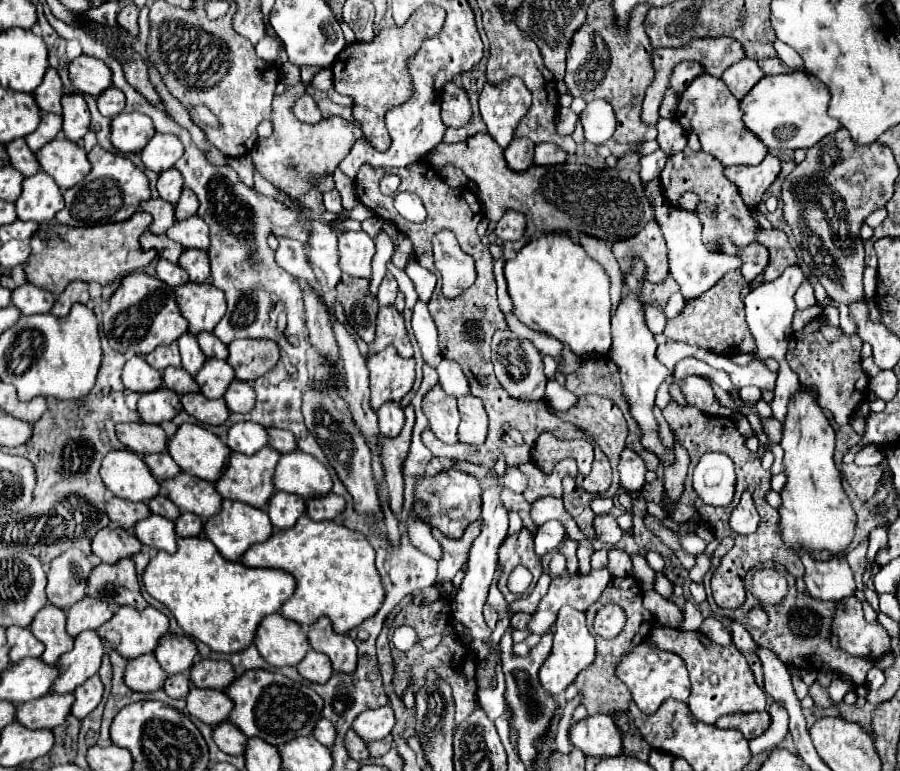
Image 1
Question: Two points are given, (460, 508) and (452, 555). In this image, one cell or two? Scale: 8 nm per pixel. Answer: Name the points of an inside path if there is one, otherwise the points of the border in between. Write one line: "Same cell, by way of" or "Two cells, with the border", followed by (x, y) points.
Two cells, with the border (431, 528), (439, 529), (439, 531), (449, 539), (459, 540), (464, 535), (465, 529), (471, 523), (480, 520)

